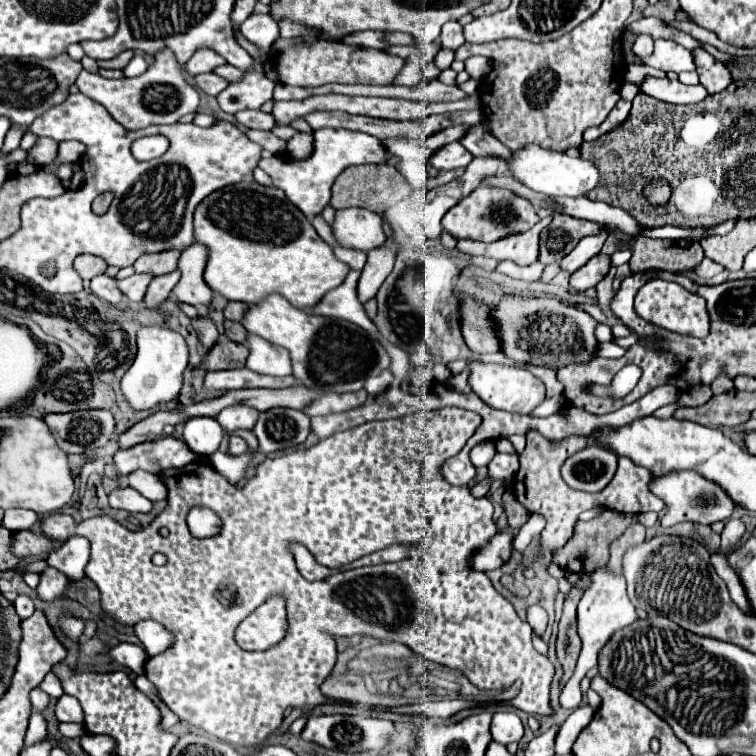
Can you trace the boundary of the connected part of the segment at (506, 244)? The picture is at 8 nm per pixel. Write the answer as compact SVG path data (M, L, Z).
M543 218L537 226L533 226L533 230L529 230L529 234L519 234L519 236L505 238L505 240L493 242L493 244L459 240L457 248L469 256L485 256L485 258L493 258L497 262L511 260L519 266L529 266L529 264L537 262L537 258L539 258L539 234L549 224L551 224L551 218Z

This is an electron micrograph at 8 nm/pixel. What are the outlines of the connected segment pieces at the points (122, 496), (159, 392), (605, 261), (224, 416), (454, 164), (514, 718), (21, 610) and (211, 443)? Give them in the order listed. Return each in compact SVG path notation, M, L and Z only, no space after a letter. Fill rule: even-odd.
M117 488L109 494L109 506L111 508L121 508L127 512L141 512L141 514L149 514L153 510L151 500L147 500L145 496L141 496L137 490L133 488Z
M165 326L139 328L137 334L137 356L131 368L121 378L121 394L133 410L151 410L159 404L167 404L179 396L183 370L187 368L189 350L181 334Z
M597 254L587 264L583 264L577 272L571 274L571 286L579 292L583 292L591 286L597 286L599 280L603 280L603 276L607 276L609 268L611 268L611 256Z
M231 406L217 416L217 422L223 426L225 432L231 434L235 430L253 430L257 418L259 412L249 406Z
M453 142L445 146L445 150L439 150L435 154L431 158L431 164L437 170L455 170L455 168L467 168L471 160L473 160L473 154L469 154L459 142Z
M495 712L491 720L491 734L493 734L493 740L501 744L519 742L523 736L521 718L513 712Z
M17 596L15 608L17 608L17 614L21 618L29 618L35 612L35 604L33 604L33 600L29 596Z
M191 418L185 422L183 442L197 456L211 456L219 448L221 438L223 430L215 418Z

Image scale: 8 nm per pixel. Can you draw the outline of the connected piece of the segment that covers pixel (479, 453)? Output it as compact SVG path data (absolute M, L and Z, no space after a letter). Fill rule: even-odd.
M481 442L471 450L471 462L475 468L487 466L491 462L491 458L495 456L495 444L493 442Z

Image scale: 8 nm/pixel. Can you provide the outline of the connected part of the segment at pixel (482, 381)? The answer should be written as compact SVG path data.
M469 358L469 386L487 404L497 410L507 410L513 414L529 414L535 406L545 400L545 384L523 368L487 364L477 358Z

